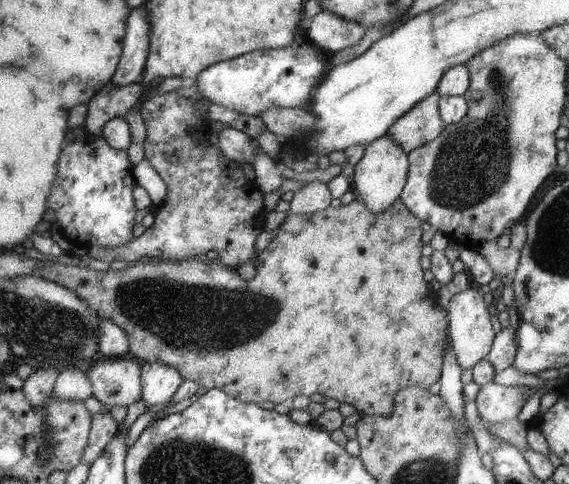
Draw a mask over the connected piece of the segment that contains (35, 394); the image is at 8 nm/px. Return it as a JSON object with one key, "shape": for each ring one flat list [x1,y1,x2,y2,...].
{"shape":[[52,366,32,369,20,388,31,407,43,407,45,405,45,399,52,394,57,374,57,369,53,369]]}

